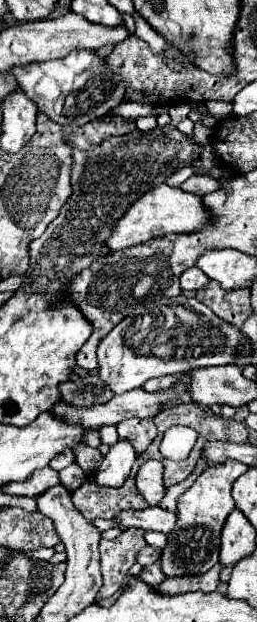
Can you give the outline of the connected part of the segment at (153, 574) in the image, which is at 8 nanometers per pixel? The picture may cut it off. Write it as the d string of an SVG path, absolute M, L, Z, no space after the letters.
M158 558L154 564L146 566L146 568L140 572L140 576L142 576L142 580L146 580L150 586L156 586L156 584L164 582L164 580L166 580L166 574L164 574L162 568L160 568L160 558Z

